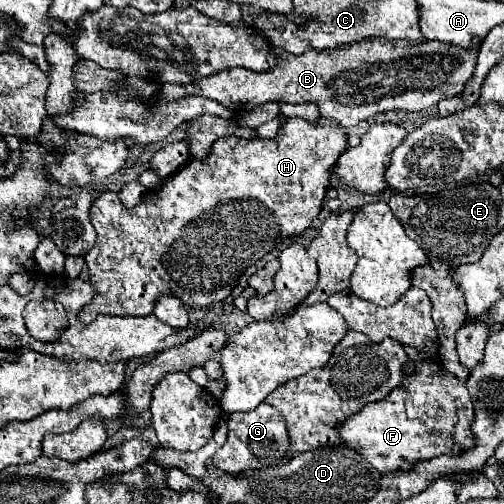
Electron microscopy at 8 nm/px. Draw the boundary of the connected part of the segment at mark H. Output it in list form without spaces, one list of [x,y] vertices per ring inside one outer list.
[[[293,117],[293,119],[287,119],[285,125],[279,129],[277,139],[251,139],[251,141],[247,141],[247,139],[239,139],[239,137],[225,137],[225,141],[217,141],[217,145],[213,145],[213,153],[209,153],[209,161],[187,161],[175,175],[171,175],[167,181],[163,181],[161,187],[149,189],[143,195],[143,201],[133,209],[123,207],[117,193],[113,193],[113,191],[101,193],[89,209],[89,219],[97,231],[97,243],[85,255],[85,261],[87,261],[87,267],[91,273],[91,281],[93,281],[93,285],[97,285],[97,297],[93,297],[93,301],[89,305],[85,305],[85,309],[81,309],[79,319],[83,323],[91,323],[97,315],[151,315],[153,307],[161,295],[179,297],[187,309],[203,309],[207,305],[225,301],[233,293],[233,289],[239,285],[239,279],[245,275],[245,271],[251,265],[255,265],[261,257],[265,257],[283,239],[303,235],[305,229],[309,227],[309,223],[319,215],[323,201],[325,201],[325,191],[327,191],[327,183],[331,177],[331,167],[337,163],[339,155],[349,147],[347,139],[349,139],[347,131],[339,125],[331,125],[331,127],[329,125],[313,125],[313,123],[307,123],[303,119]]]

